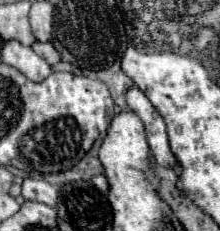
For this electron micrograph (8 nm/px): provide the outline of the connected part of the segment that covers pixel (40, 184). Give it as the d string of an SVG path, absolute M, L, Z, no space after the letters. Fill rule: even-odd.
M25 179L23 181L23 197L29 199L29 201L39 201L39 203L45 203L45 205L55 205L57 201L57 187L47 183L45 179Z

